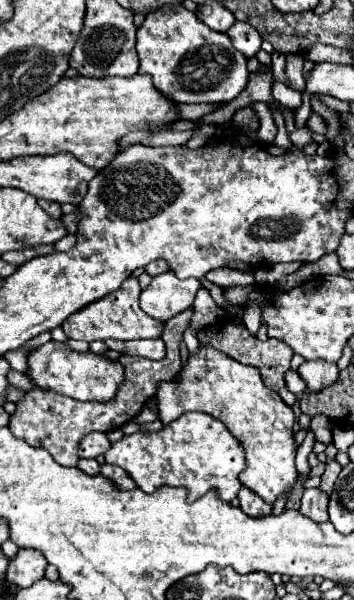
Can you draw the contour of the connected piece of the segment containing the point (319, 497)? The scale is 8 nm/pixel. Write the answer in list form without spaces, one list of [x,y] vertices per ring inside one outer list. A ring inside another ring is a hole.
[[[306,489],[302,495],[300,513],[310,517],[312,521],[328,521],[328,493],[322,489]]]

